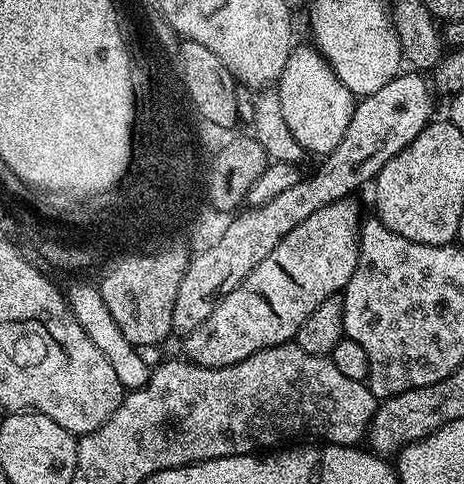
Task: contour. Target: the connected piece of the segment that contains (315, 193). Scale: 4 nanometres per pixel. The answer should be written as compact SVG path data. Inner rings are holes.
M398 73L384 84L384 88L365 95L355 105L344 140L321 159L322 164L308 180L299 179L292 188L286 188L266 204L247 207L242 213L239 211L229 219L226 236L220 244L197 251L196 256L187 261L172 308L175 335L185 336L195 331L211 315L219 299L238 287L296 225L302 224L320 207L353 195L354 190L364 184L369 185L392 156L420 136L422 129L435 117L436 94L431 83L422 79L425 77L421 73L409 73Z

